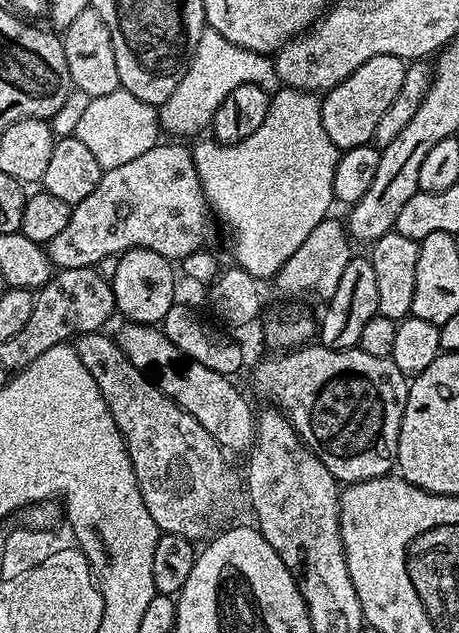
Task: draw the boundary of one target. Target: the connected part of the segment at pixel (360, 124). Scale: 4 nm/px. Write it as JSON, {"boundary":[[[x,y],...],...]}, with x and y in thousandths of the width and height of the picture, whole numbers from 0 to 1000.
{"boundary":[[[824,85],[806,92],[806,98],[789,98],[763,123],[736,130],[717,145],[704,147],[697,161],[702,199],[710,212],[719,212],[719,224],[743,237],[810,227],[815,205],[824,205],[824,191],[841,172],[858,163],[858,153],[876,136],[876,123],[885,123],[882,96],[850,85]]]}

